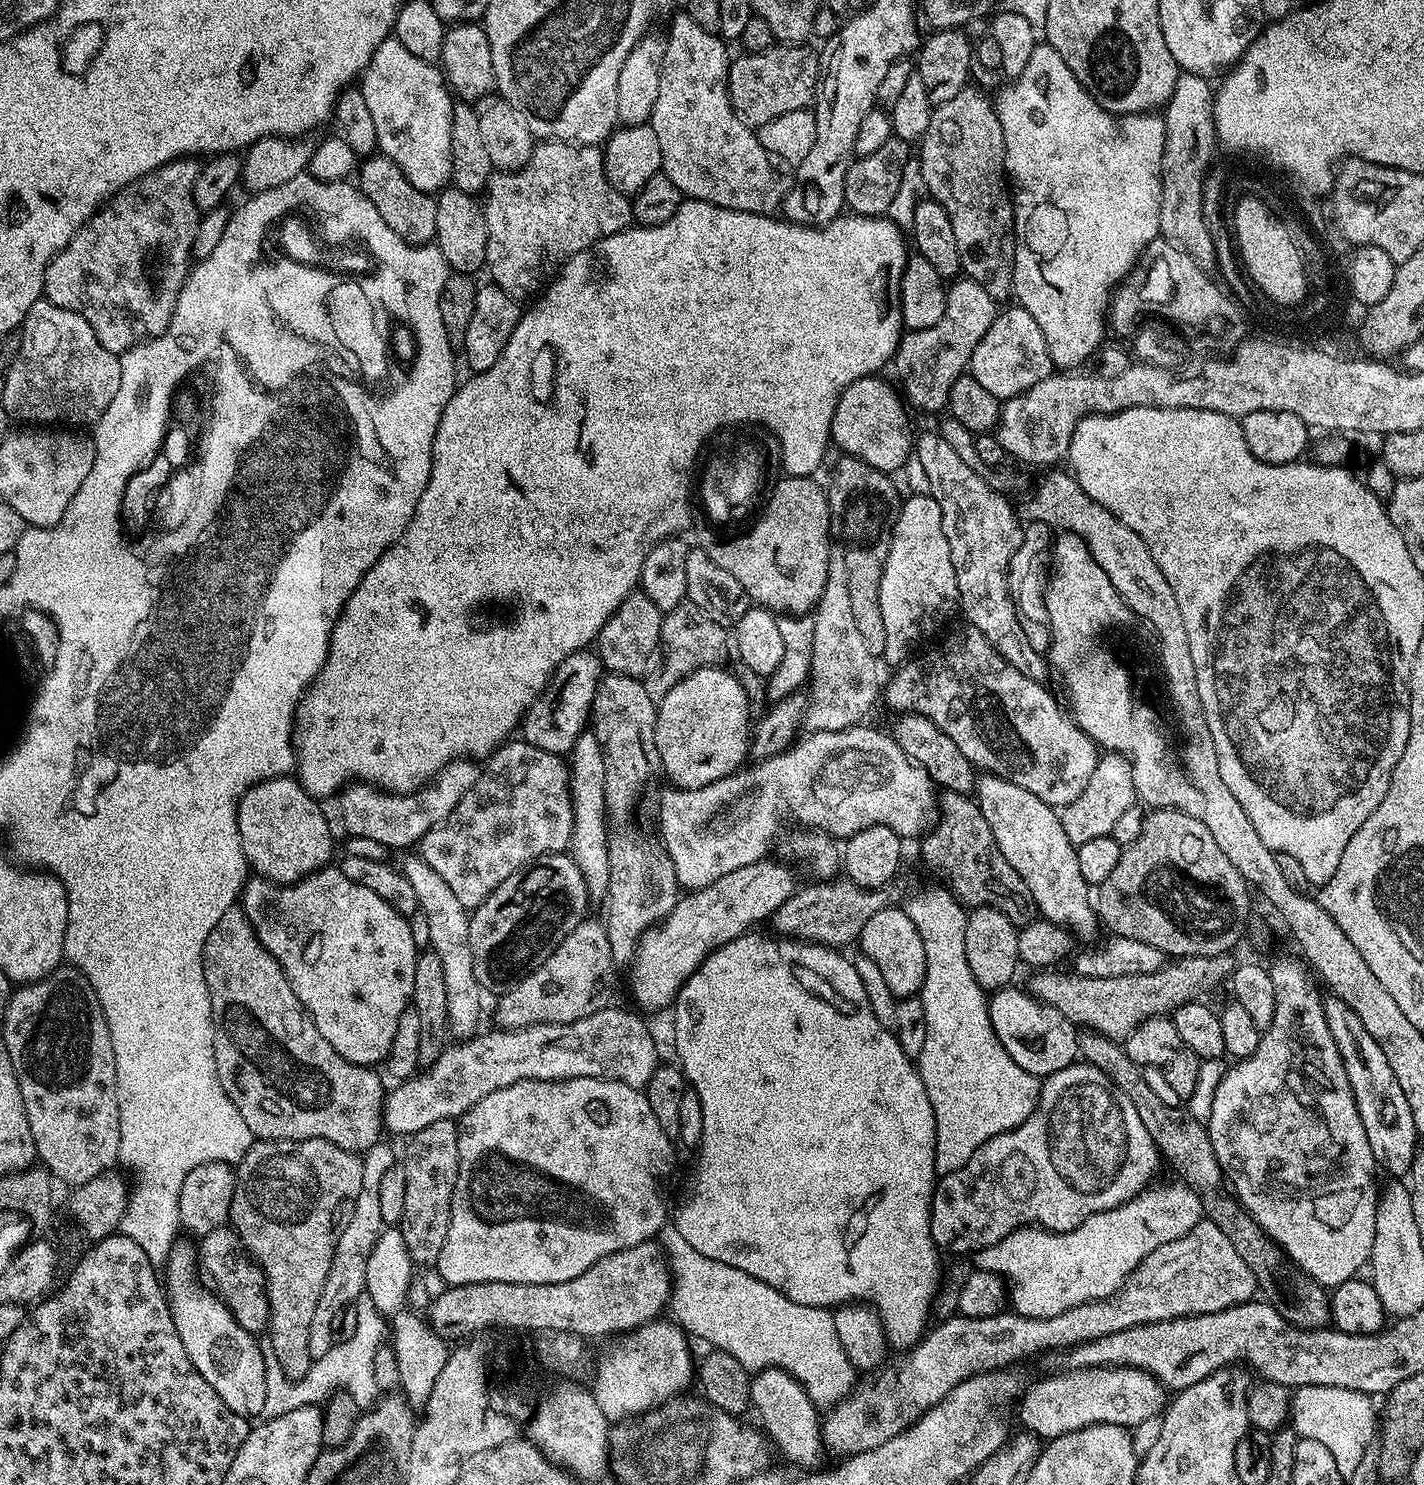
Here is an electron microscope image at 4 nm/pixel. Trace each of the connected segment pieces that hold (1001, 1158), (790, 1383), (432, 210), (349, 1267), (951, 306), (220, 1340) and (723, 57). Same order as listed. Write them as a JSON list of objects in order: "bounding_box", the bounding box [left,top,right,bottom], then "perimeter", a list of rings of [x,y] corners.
[{"bounding_box":[932,1062,1154,1254],"perimeter":[[[1074,1062],[1046,1077],[1040,1086],[1040,1099],[1036,1101],[1036,1109],[1033,1110],[1026,1122],[1020,1124],[1019,1128],[991,1136],[981,1148],[974,1150],[972,1157],[962,1167],[939,1177],[932,1194],[932,1239],[941,1249],[949,1248],[952,1252],[975,1254],[984,1248],[994,1246],[999,1240],[1006,1238],[1021,1226],[1033,1224],[1047,1228],[1050,1232],[1072,1232],[1078,1226],[1082,1226],[1082,1222],[1086,1222],[1086,1218],[1111,1208],[1117,1208],[1118,1205],[1125,1204],[1144,1191],[1149,1183],[1148,1155],[1151,1152],[1154,1152],[1152,1138],[1148,1135],[1142,1118],[1138,1116],[1134,1102],[1109,1078],[1108,1073],[1099,1064]]]},{"bounding_box":[749,1368,822,1468],"perimeter":[[[763,1368],[749,1381],[749,1403],[758,1410],[761,1427],[767,1437],[792,1460],[804,1468],[815,1467],[822,1451],[819,1423],[815,1422],[817,1407],[806,1395],[805,1390],[788,1372],[781,1368]]]},{"bounding_box":[359,154,438,246],"perimeter":[[[373,154],[359,165],[359,172],[359,191],[363,192],[370,202],[374,202],[378,214],[382,214],[382,222],[386,222],[386,226],[390,226],[390,230],[394,230],[398,238],[417,246],[435,241],[438,222],[435,199],[429,193],[418,190],[418,186],[410,186],[410,178],[406,178],[406,174],[398,170],[390,157]]]},{"bounding_box":[310,1142,398,1357],"perimeter":[[[381,1142],[363,1153],[362,1188],[354,1196],[356,1205],[352,1208],[352,1217],[339,1229],[336,1237],[336,1249],[332,1255],[330,1274],[326,1278],[326,1286],[318,1298],[318,1306],[314,1310],[314,1318],[310,1318],[310,1354],[314,1357],[328,1356],[334,1348],[334,1321],[365,1291],[368,1278],[368,1259],[374,1250],[376,1240],[385,1227],[380,1209],[378,1186],[382,1182],[382,1174],[397,1163],[398,1156],[392,1153],[387,1142]]]},{"bounding_box":[892,278,998,412],"perimeter":[[[967,278],[952,283],[945,293],[943,317],[932,327],[905,333],[892,359],[909,405],[926,412],[942,412],[947,407],[954,382],[969,367],[978,342],[998,315],[997,303],[978,283]]]},{"bounding_box":[166,1242,266,1417],"perimeter":[[[181,1242],[172,1245],[172,1253],[166,1261],[166,1286],[178,1338],[182,1338],[182,1346],[186,1346],[186,1354],[190,1354],[190,1362],[194,1362],[198,1374],[214,1386],[225,1408],[237,1416],[259,1417],[266,1399],[266,1370],[260,1340],[237,1322],[223,1299],[215,1300],[210,1293],[192,1288],[192,1276],[188,1273],[192,1262],[194,1264],[193,1245],[192,1248]]]},{"bounding_box":[650,14,786,213],"perimeter":[[[686,14],[675,16],[671,17],[672,29],[666,32],[658,102],[654,102],[650,121],[658,138],[663,174],[678,188],[681,197],[739,212],[775,213],[775,208],[777,211],[785,199],[786,188],[780,185],[777,165],[762,146],[759,135],[736,113],[732,99],[728,97],[730,56],[724,53],[725,41],[717,33],[702,30],[702,26],[694,23],[694,18]]]}]

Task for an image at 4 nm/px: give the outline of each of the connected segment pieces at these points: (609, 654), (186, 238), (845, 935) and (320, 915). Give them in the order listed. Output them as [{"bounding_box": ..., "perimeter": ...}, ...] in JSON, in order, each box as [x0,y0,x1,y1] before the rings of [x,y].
[{"bounding_box":[594,590,664,677],"perimeter":[[[633,590],[618,606],[618,610],[614,610],[614,614],[602,626],[599,636],[594,641],[595,651],[598,653],[600,661],[604,664],[605,669],[609,673],[618,676],[634,676],[643,677],[649,671],[650,665],[653,663],[654,657],[657,655],[660,646],[660,631],[662,630],[662,622],[664,621],[664,613],[658,610],[658,606],[654,606],[654,602],[650,602],[648,595],[642,590]]]},{"bounding_box":[43,159,202,354],"perimeter":[[[195,159],[171,160],[108,201],[71,242],[57,252],[44,271],[43,295],[54,306],[76,312],[98,334],[106,350],[123,354],[137,343],[136,331],[148,324],[149,337],[159,336],[172,316],[178,294],[193,263],[192,247],[202,215],[194,202],[194,182],[201,170]]]},{"bounding_box":[770,878,864,950],"perimeter":[[[840,878],[829,882],[812,882],[809,888],[803,888],[793,892],[771,917],[770,923],[776,927],[775,935],[810,944],[822,944],[833,950],[843,949],[843,944],[855,945],[864,927],[858,920],[848,920],[850,910],[842,910],[848,892],[840,886]]]},{"bounding_box":[254,866,418,1066],"perimeter":[[[325,866],[319,872],[311,872],[309,876],[296,881],[295,884],[270,887],[269,881],[263,878],[257,879],[255,882],[257,883],[256,888],[260,892],[266,891],[267,888],[270,889],[268,897],[264,900],[264,913],[258,918],[255,917],[254,920],[256,936],[262,942],[264,949],[282,966],[294,994],[300,999],[302,1006],[308,1009],[308,1014],[318,1026],[322,1038],[326,1038],[326,1042],[330,1042],[330,1046],[334,1046],[336,1053],[350,1062],[365,1066],[379,1065],[379,1060],[383,1061],[389,1055],[399,1019],[403,1012],[410,1007],[414,990],[414,966],[418,947],[416,948],[416,936],[412,933],[411,926],[408,925],[411,924],[409,917],[398,914],[398,910],[394,910],[394,906],[390,906],[390,902],[382,902],[382,898],[378,898],[378,894],[374,894],[374,890],[366,890],[366,886],[358,886],[358,882],[350,882],[350,878],[346,878],[346,874],[342,874],[339,867],[336,866]]]}]

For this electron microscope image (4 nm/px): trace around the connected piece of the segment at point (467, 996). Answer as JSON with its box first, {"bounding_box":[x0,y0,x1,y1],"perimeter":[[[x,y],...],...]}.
{"bounding_box":[402,854,482,1038],"perimeter":[[[412,854],[402,871],[410,878],[410,886],[414,886],[414,894],[420,899],[419,911],[424,912],[424,924],[428,927],[428,940],[431,951],[438,954],[442,961],[442,978],[446,982],[446,1010],[448,1011],[448,1027],[453,1037],[468,1038],[477,1031],[476,1023],[480,1020],[480,995],[482,989],[474,974],[474,962],[470,950],[469,909],[458,902],[454,890],[442,882],[442,878],[419,855]]]}

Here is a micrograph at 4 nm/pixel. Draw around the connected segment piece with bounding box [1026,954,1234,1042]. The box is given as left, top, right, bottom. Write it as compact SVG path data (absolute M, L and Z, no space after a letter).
M1228 954L1223 956L1188 956L1167 963L1159 972L1130 974L1122 978L1086 978L1085 976L1075 975L1071 971L1068 971L1068 973L1060 972L1064 970L1036 970L1031 973L1032 977L1028 980L1026 991L1029 996L1033 996L1040 1003L1057 1008L1073 1024L1102 1034L1107 1040L1123 1042L1127 1040L1128 1035L1135 1030L1138 1024L1146 1022L1155 1016L1175 1012L1181 1004L1185 1003L1189 998L1195 997L1192 995L1199 990L1201 985L1208 986L1214 983L1215 980L1222 979L1223 976L1224 979L1231 977L1234 967L1232 958Z

